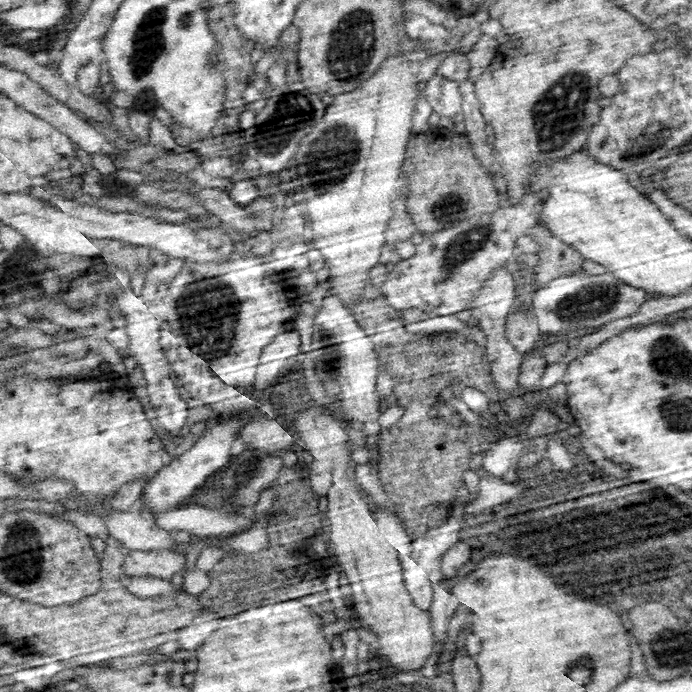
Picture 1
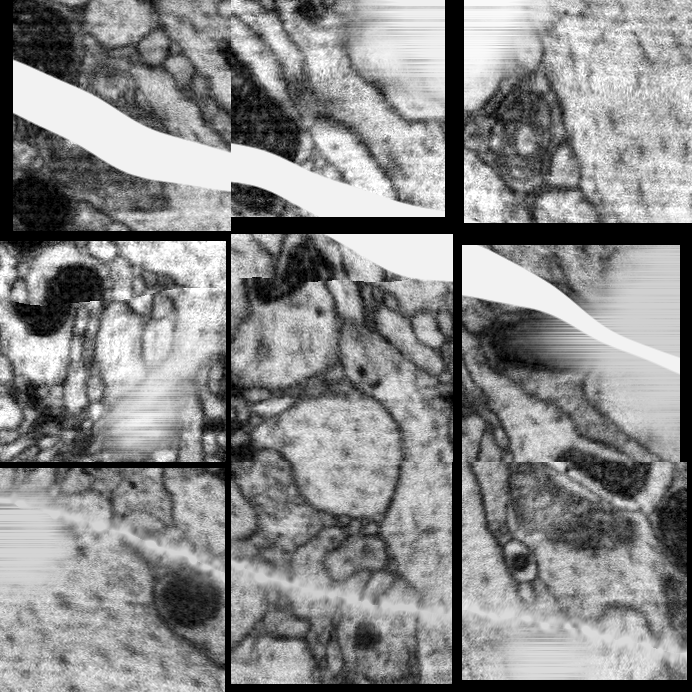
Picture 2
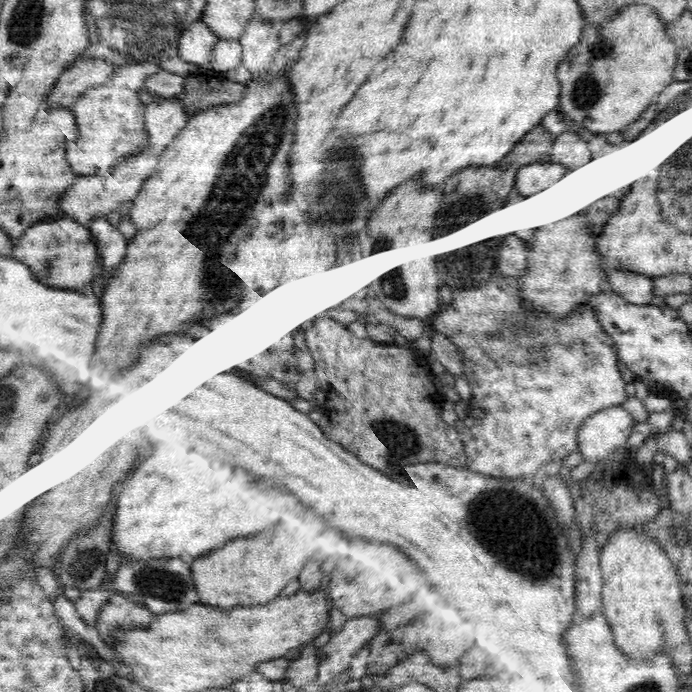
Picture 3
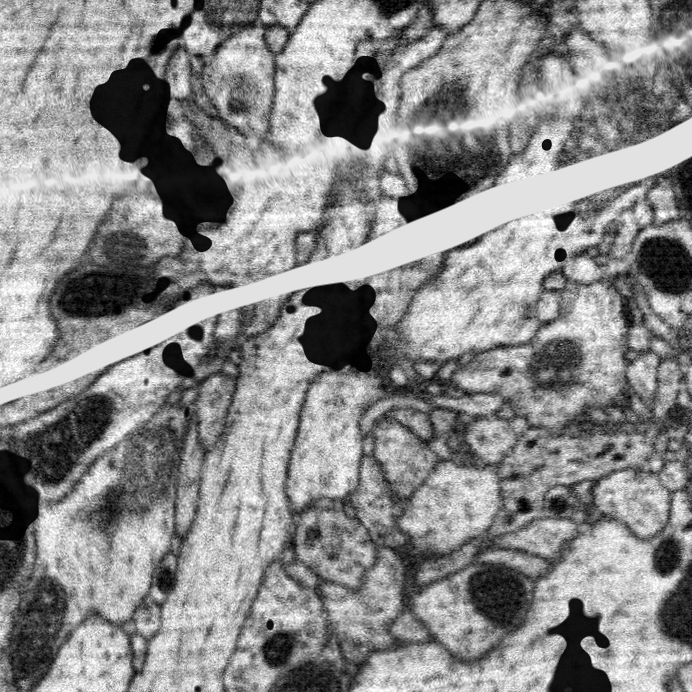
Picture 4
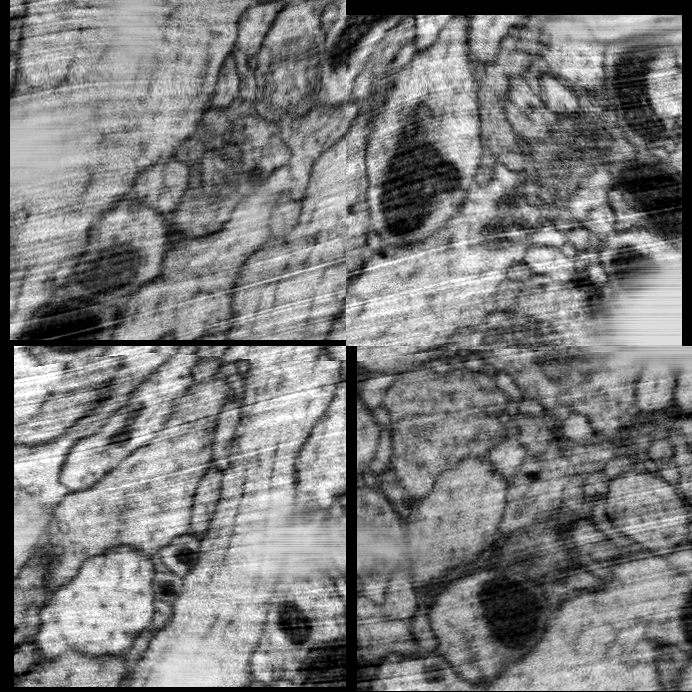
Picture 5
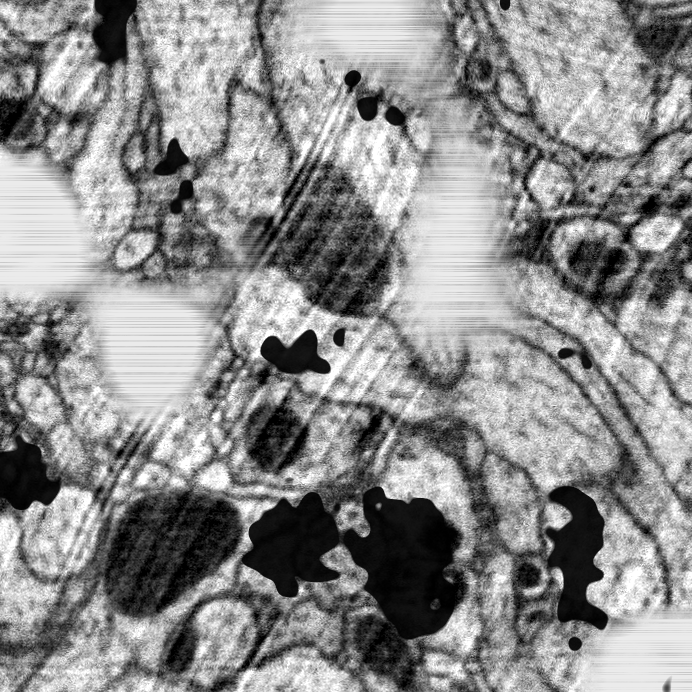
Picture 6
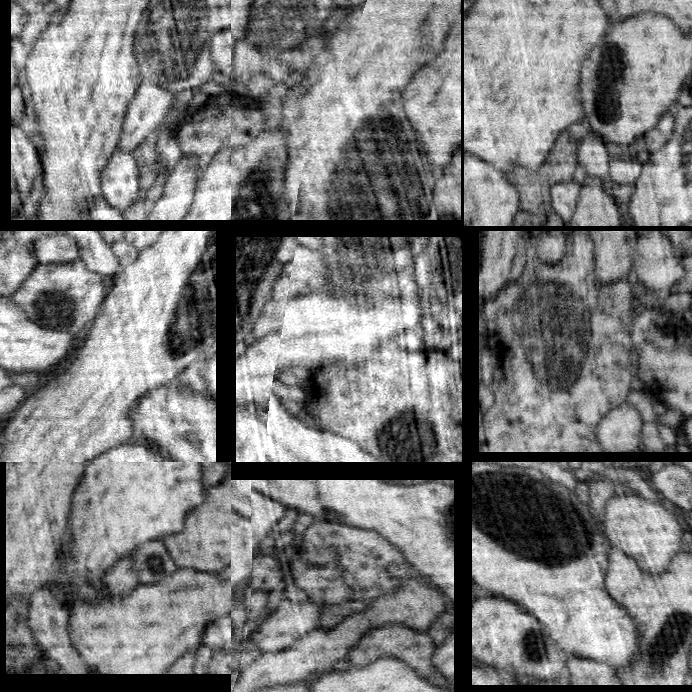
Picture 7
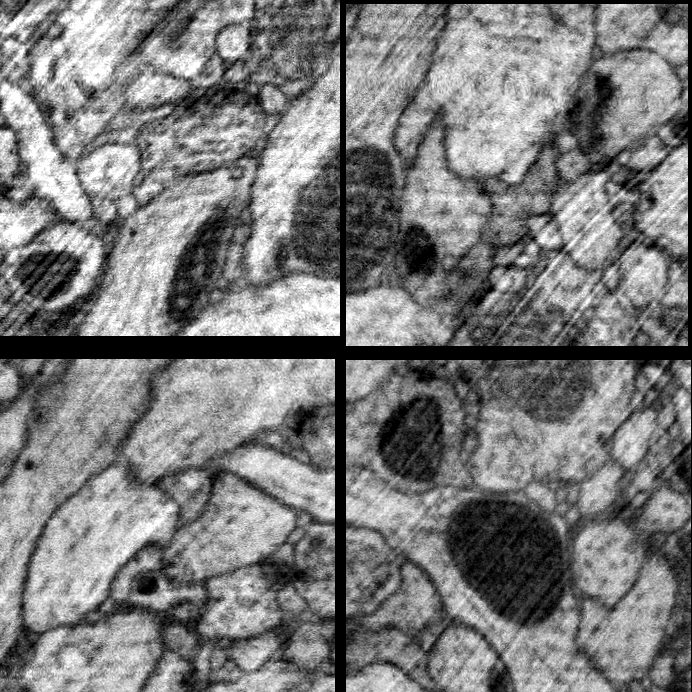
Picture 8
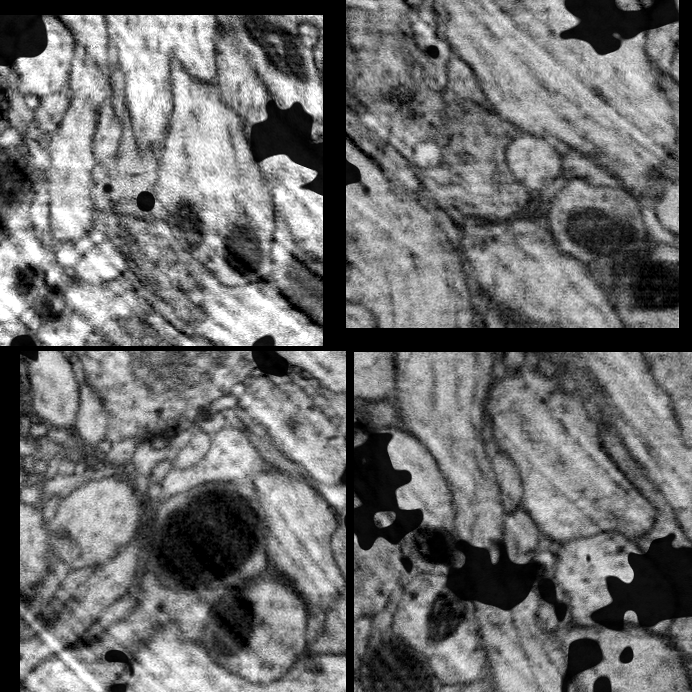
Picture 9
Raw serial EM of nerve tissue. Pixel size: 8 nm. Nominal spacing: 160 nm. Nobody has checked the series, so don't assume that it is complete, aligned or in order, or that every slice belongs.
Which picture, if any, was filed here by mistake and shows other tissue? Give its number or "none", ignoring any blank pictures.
1

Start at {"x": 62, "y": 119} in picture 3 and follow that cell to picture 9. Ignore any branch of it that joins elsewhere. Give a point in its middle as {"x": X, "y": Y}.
{"x": 532, "y": 161}

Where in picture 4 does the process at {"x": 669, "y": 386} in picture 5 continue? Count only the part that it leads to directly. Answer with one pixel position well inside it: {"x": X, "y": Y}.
{"x": 643, "y": 373}

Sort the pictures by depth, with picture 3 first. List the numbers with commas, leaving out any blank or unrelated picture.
3, 7, 8, 6, 9, 5, 4, 2

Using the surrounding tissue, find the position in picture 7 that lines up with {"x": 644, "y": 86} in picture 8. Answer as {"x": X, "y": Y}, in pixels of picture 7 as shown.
{"x": 654, "y": 49}

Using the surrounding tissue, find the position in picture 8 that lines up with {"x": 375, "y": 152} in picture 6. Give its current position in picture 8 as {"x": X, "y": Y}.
{"x": 318, "y": 141}

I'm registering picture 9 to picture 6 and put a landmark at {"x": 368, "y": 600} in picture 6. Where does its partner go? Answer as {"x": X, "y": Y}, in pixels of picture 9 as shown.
{"x": 385, "y": 615}

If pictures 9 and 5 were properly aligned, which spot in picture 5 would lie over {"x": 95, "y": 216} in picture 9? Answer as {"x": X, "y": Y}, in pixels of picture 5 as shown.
{"x": 548, "y": 209}

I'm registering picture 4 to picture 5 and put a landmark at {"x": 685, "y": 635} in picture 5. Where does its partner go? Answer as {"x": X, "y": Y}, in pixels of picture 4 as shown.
{"x": 669, "y": 625}

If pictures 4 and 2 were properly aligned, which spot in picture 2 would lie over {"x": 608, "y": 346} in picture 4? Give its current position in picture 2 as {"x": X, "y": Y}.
{"x": 103, "y": 387}

